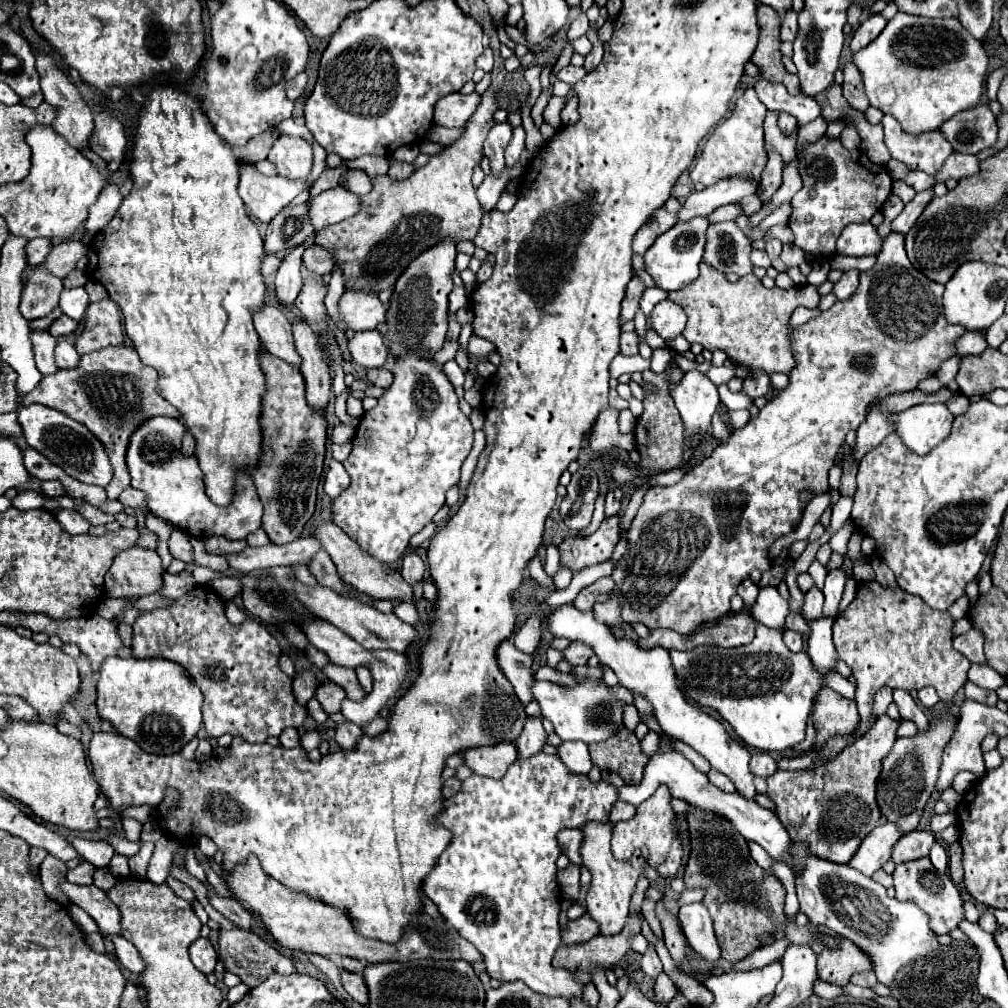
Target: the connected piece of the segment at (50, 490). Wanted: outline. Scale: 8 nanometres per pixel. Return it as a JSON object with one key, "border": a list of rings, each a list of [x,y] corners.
{"border":[[[41,481],[41,491],[47,495],[47,497],[59,497],[59,495],[65,495],[65,489],[59,481]]]}

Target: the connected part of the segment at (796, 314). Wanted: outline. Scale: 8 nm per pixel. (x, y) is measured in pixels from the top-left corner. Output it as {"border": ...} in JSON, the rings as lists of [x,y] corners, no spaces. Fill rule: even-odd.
{"border":[[[798,307],[792,314],[790,318],[790,326],[797,327],[806,323],[807,321],[819,316],[821,310],[817,307],[815,309],[808,309],[805,307]]]}

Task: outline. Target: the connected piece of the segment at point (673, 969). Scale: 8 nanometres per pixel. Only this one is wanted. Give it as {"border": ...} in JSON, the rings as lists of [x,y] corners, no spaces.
{"border":[[[641,917],[641,933],[647,937],[647,941],[651,941],[651,943],[657,947],[657,955],[659,955],[659,959],[663,961],[665,973],[671,977],[671,981],[675,981],[675,983],[681,987],[681,991],[683,991],[683,995],[689,999],[689,1003],[691,1003],[691,1005],[697,1003],[697,1005],[709,1007],[709,1005],[713,1003],[713,993],[711,993],[705,985],[701,985],[697,979],[693,979],[691,975],[685,975],[685,973],[673,963],[673,959],[669,957],[669,951],[667,951],[665,943],[659,941],[659,939],[655,939],[655,935],[653,935],[653,931],[649,929],[649,923],[647,923],[645,917]]]}

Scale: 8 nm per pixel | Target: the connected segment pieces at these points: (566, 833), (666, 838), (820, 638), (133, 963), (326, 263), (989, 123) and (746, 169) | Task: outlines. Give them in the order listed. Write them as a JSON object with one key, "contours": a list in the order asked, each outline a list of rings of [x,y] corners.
{"contours":[[[[561,829],[557,833],[557,841],[559,841],[561,851],[569,857],[569,861],[581,865],[581,855],[579,855],[581,833],[579,833],[579,829]]],[[[661,785],[647,801],[643,801],[637,807],[637,813],[633,819],[629,821],[619,821],[613,827],[613,839],[611,839],[611,851],[617,859],[629,859],[633,855],[635,849],[643,849],[647,847],[649,851],[649,865],[661,875],[661,877],[673,877],[681,865],[681,841],[679,841],[679,827],[675,821],[675,811],[669,805],[669,789],[665,789],[665,785]]],[[[823,617],[817,621],[809,621],[811,627],[811,639],[809,639],[809,649],[807,653],[813,659],[813,665],[819,671],[833,671],[835,661],[837,661],[837,651],[831,641],[831,627],[835,619],[833,617]]],[[[103,935],[103,939],[113,941],[113,945],[115,945],[115,955],[117,955],[117,959],[121,961],[121,965],[123,965],[125,969],[129,969],[131,973],[141,973],[143,963],[141,963],[141,957],[139,957],[137,949],[133,947],[133,943],[129,943],[127,939],[123,939],[121,935],[107,935],[107,937]]],[[[311,245],[305,249],[303,253],[303,265],[309,273],[317,275],[317,277],[323,277],[327,273],[333,271],[333,259],[331,259],[331,253],[325,253],[325,249],[317,247],[317,245]]],[[[987,105],[957,113],[939,129],[957,153],[979,153],[997,141],[997,119]]],[[[751,87],[745,89],[743,95],[737,99],[731,117],[725,119],[707,139],[701,155],[695,161],[695,167],[689,173],[691,181],[703,183],[705,187],[709,187],[721,179],[747,177],[755,181],[757,185],[761,185],[761,155],[767,155],[765,143],[763,143],[763,123],[767,111],[765,105],[757,99],[757,93]]]]}

